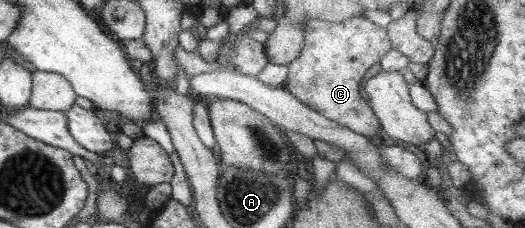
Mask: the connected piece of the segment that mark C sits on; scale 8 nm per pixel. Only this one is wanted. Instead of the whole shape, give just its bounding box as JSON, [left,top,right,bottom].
[283,16,391,137]

